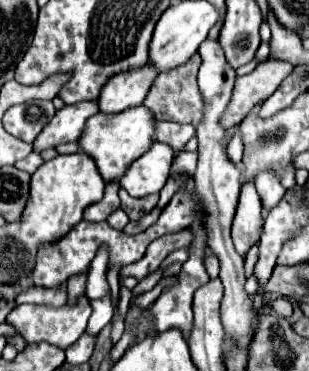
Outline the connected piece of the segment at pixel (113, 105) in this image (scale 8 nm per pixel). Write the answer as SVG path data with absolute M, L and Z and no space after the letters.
M145 64L143 68L121 72L119 76L113 76L103 88L97 98L99 110L103 114L117 114L131 106L143 104L143 98L147 96L153 78L157 72Z

